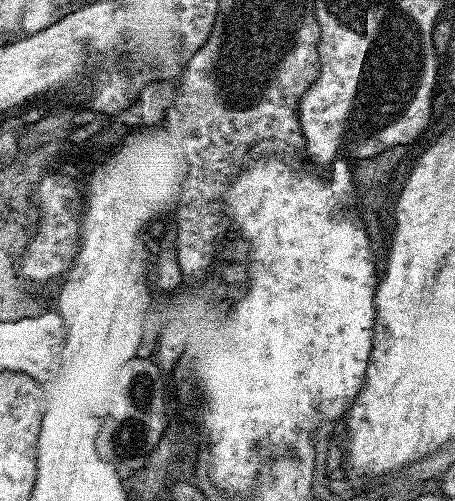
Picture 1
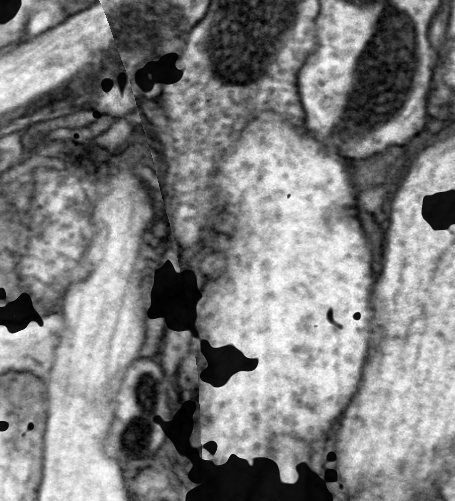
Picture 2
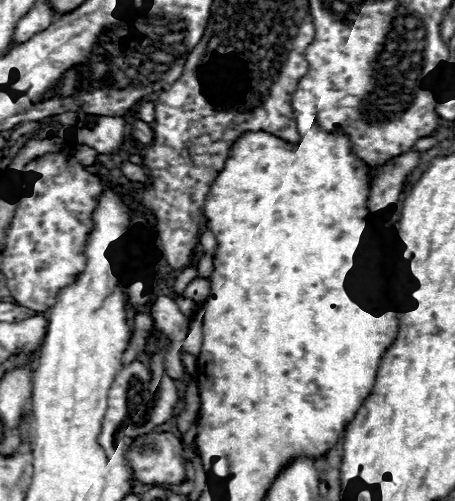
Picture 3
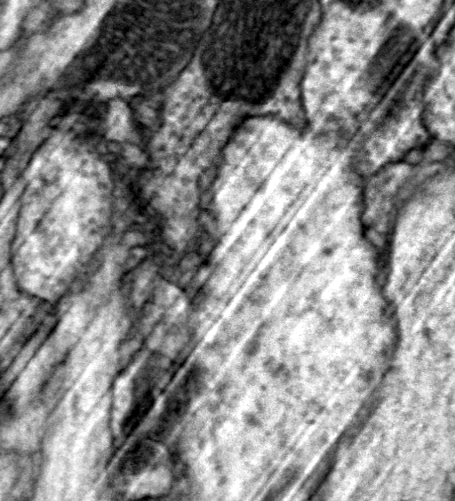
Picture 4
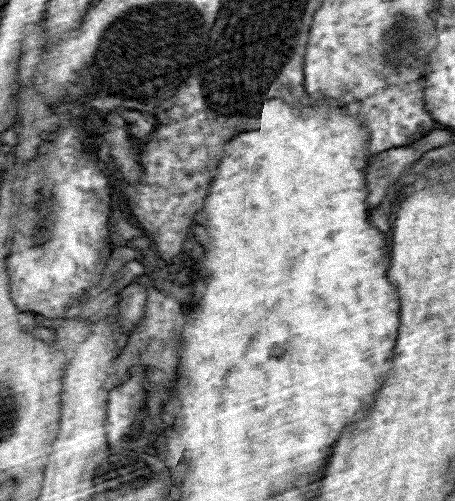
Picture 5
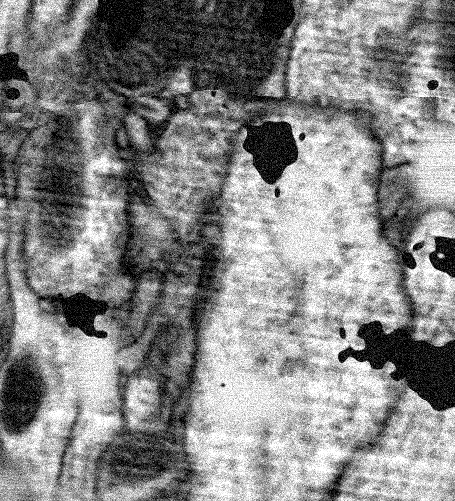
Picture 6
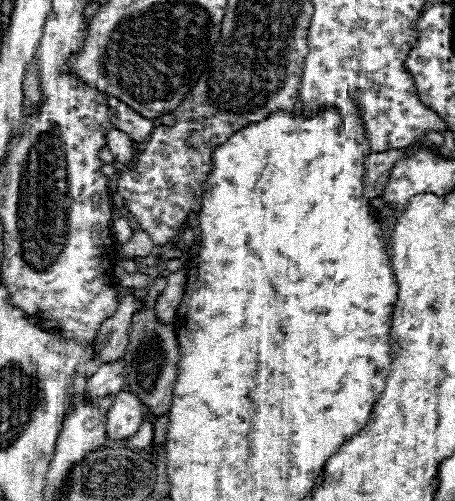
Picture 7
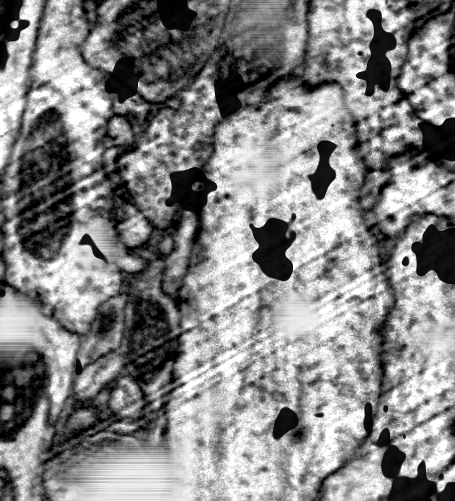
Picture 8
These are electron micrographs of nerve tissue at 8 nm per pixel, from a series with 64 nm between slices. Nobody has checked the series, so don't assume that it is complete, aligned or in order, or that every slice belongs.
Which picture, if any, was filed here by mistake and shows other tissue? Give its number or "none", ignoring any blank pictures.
none

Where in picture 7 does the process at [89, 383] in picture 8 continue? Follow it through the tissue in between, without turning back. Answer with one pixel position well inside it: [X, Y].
[109, 379]

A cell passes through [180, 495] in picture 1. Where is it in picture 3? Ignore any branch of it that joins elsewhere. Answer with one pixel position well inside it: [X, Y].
[156, 459]

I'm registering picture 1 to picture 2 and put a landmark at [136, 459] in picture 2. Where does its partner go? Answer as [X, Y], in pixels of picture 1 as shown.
[131, 459]

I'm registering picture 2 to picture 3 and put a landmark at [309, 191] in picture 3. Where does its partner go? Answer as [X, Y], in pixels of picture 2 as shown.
[298, 190]

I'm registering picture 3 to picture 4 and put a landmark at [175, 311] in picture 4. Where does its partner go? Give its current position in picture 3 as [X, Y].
[167, 323]

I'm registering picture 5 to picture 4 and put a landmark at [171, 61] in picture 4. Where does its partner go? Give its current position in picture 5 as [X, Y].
[168, 76]

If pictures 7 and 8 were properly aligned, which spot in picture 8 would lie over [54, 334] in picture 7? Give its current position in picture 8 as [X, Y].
[56, 318]

